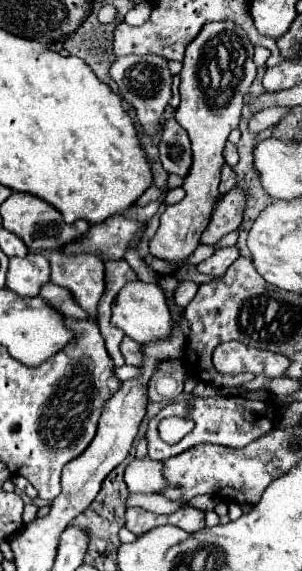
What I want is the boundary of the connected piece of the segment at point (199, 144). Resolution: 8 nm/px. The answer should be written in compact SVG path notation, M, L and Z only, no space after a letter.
M231 21L207 23L201 33L187 45L183 69L179 75L181 103L175 111L175 119L191 137L193 167L183 183L183 189L187 191L185 199L165 209L165 213L161 215L161 227L149 241L151 255L167 261L187 259L199 245L203 229L207 229L209 225L211 209L215 197L219 195L219 173L225 161L223 147L227 143L229 131L239 125L241 109L255 79L253 45L247 39L245 31Z

